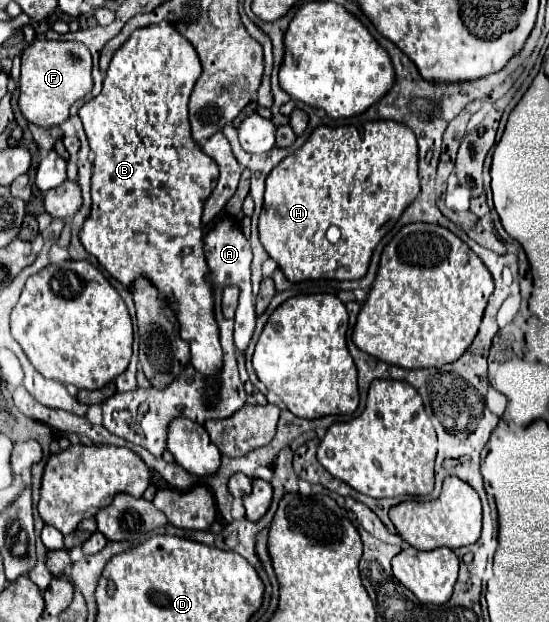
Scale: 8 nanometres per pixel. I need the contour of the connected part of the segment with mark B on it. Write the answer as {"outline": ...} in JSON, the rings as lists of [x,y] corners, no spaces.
{"outline":[[[168,21],[136,29],[120,51],[114,53],[100,95],[86,101],[78,113],[90,149],[94,151],[92,213],[80,231],[80,241],[84,249],[130,291],[140,277],[152,281],[160,299],[176,313],[180,337],[190,345],[190,365],[206,377],[206,401],[214,405],[218,401],[216,379],[222,369],[222,347],[214,317],[214,289],[206,277],[208,265],[202,243],[202,211],[204,201],[216,187],[218,165],[212,157],[202,153],[190,135],[188,99],[200,73],[202,67],[196,49]]]}

